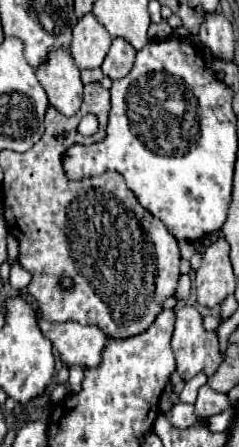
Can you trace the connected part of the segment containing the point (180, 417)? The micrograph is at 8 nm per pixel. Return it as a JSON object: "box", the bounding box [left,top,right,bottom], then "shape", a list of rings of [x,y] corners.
{"box":[161,403,197,429],"shape":[[[177,403],[169,411],[161,411],[171,425],[177,425],[179,429],[187,429],[189,425],[197,425],[197,413],[193,413],[193,405]]]}

